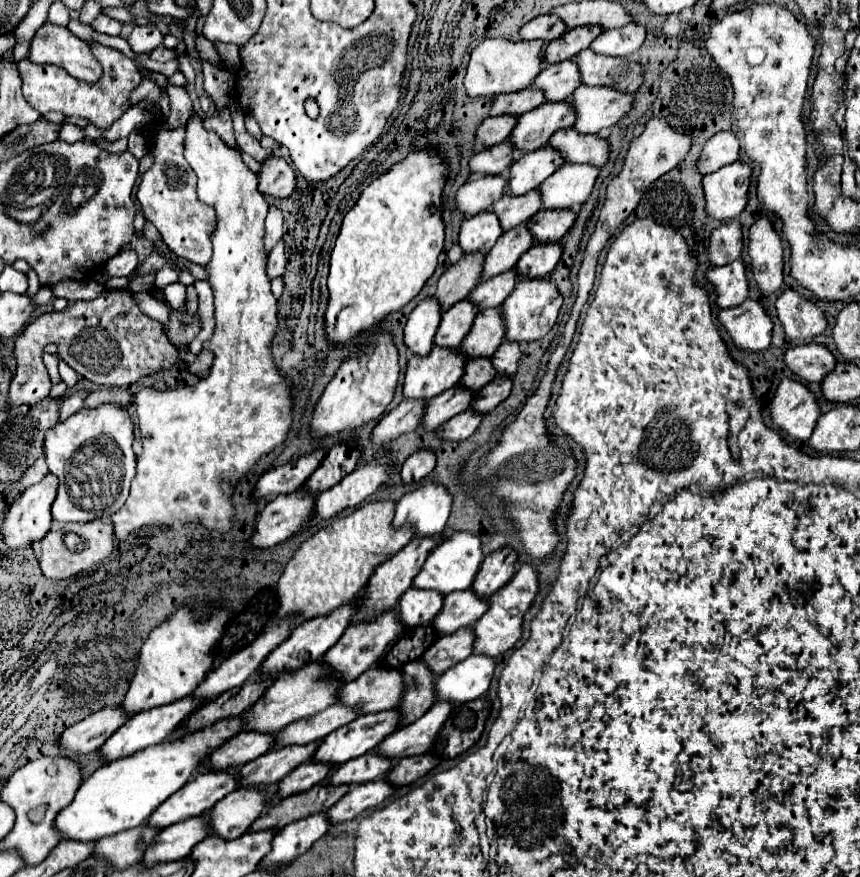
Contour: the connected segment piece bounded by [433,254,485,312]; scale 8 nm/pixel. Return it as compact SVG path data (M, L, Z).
M481 254L463 256L461 262L447 268L447 272L439 278L433 296L437 298L441 312L447 312L459 300L465 300L469 292L477 286L477 278L483 268L483 258L485 256Z

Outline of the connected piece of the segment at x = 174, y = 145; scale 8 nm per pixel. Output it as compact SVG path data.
M183 124L175 130L163 128L163 134L155 134L155 142L151 142L153 168L147 170L147 186L139 186L137 200L145 218L157 226L171 252L203 266L211 258L209 234L213 230L215 216L213 208L203 206L197 198L197 176L183 156L185 130L187 126Z

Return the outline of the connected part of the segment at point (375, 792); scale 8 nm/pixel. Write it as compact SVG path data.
M373 780L373 782L365 782L361 786L353 786L335 806L331 806L327 810L329 824L353 820L363 810L379 806L385 798L389 798L393 794L393 790L395 788L391 784L387 784L385 780Z

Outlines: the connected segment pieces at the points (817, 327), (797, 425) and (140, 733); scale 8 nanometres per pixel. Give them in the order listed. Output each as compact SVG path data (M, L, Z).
M785 290L777 298L775 308L783 324L783 330L791 340L811 342L817 334L821 334L827 328L823 312L795 290Z
M783 378L769 404L775 428L785 430L791 438L805 442L819 418L815 396L799 382Z
M187 696L187 698L181 698L177 702L153 708L149 712L139 712L137 716L129 718L113 736L107 738L107 742L99 748L99 758L105 762L115 762L115 760L121 760L125 756L133 756L135 752L139 752L143 748L161 744L163 740L167 740L173 734L173 730L177 730L183 724L183 720L189 716L189 712L197 710L197 706L201 706L201 704L203 704L203 700Z

